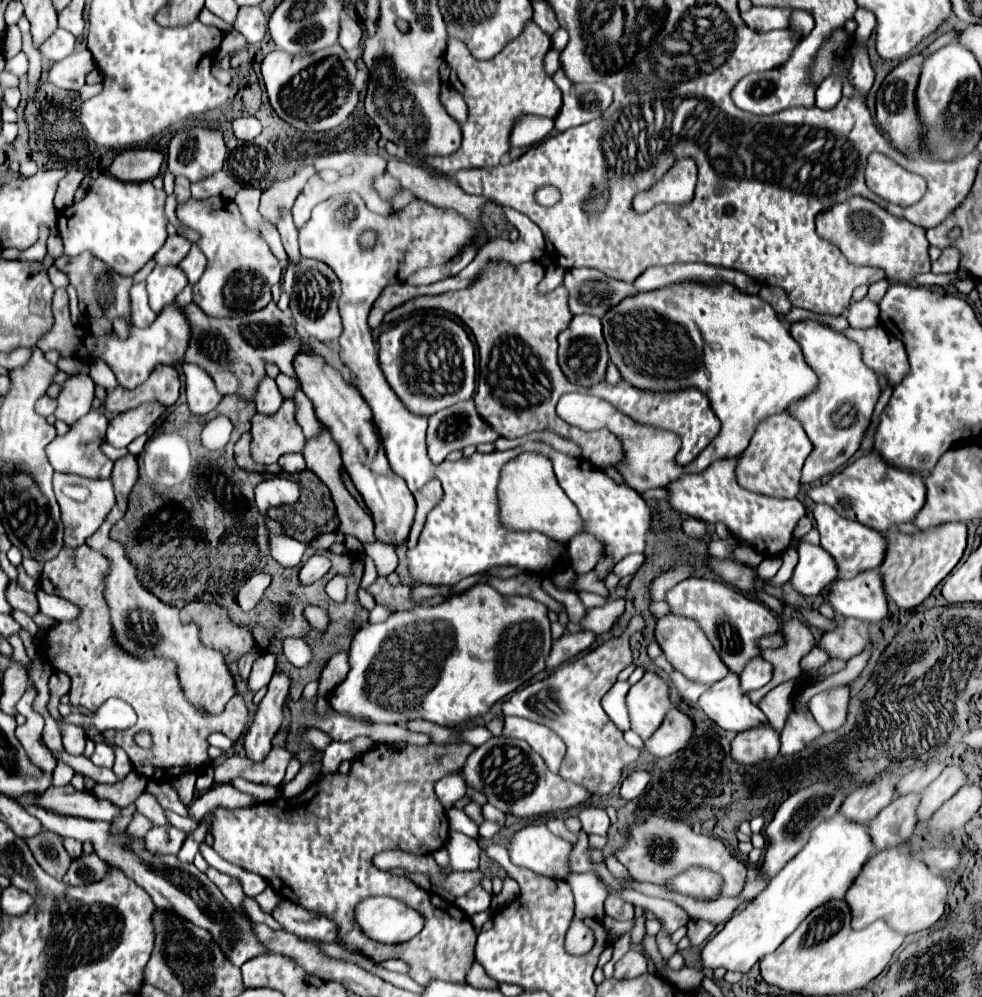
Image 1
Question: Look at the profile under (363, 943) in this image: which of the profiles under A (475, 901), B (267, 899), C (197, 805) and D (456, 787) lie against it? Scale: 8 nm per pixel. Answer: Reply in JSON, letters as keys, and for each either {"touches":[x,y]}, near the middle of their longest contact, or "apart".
{"A":{"touches":[461,909]},"B":{"touches":[275,891]},"C":{"touches":[236,808]},"D":{"touches":[434,790]}}

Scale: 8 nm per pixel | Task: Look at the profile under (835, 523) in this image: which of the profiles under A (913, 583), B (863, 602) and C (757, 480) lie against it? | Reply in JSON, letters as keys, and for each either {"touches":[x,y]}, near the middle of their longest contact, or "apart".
{"A":{"touches":[884,550]},"B":{"touches":[858,574]},"C":"apart"}

